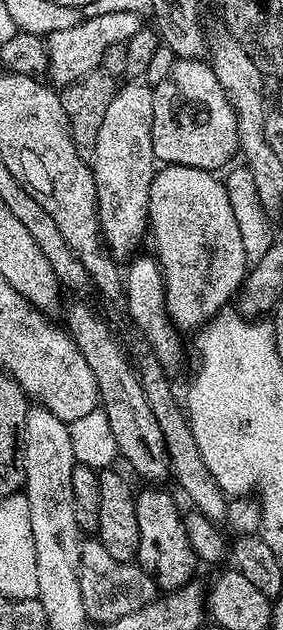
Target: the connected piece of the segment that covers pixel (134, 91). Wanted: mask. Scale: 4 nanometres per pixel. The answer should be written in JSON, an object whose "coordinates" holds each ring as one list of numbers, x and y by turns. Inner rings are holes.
{"coordinates":[[146,82,127,83,131,84,124,88,122,85,116,91,113,102,109,102,109,110,105,110,101,130,97,133,95,154,89,160,95,174,99,230,104,245,116,258,130,257,136,251,135,243,148,231,150,186,157,171,151,133,155,101,152,85]]}

